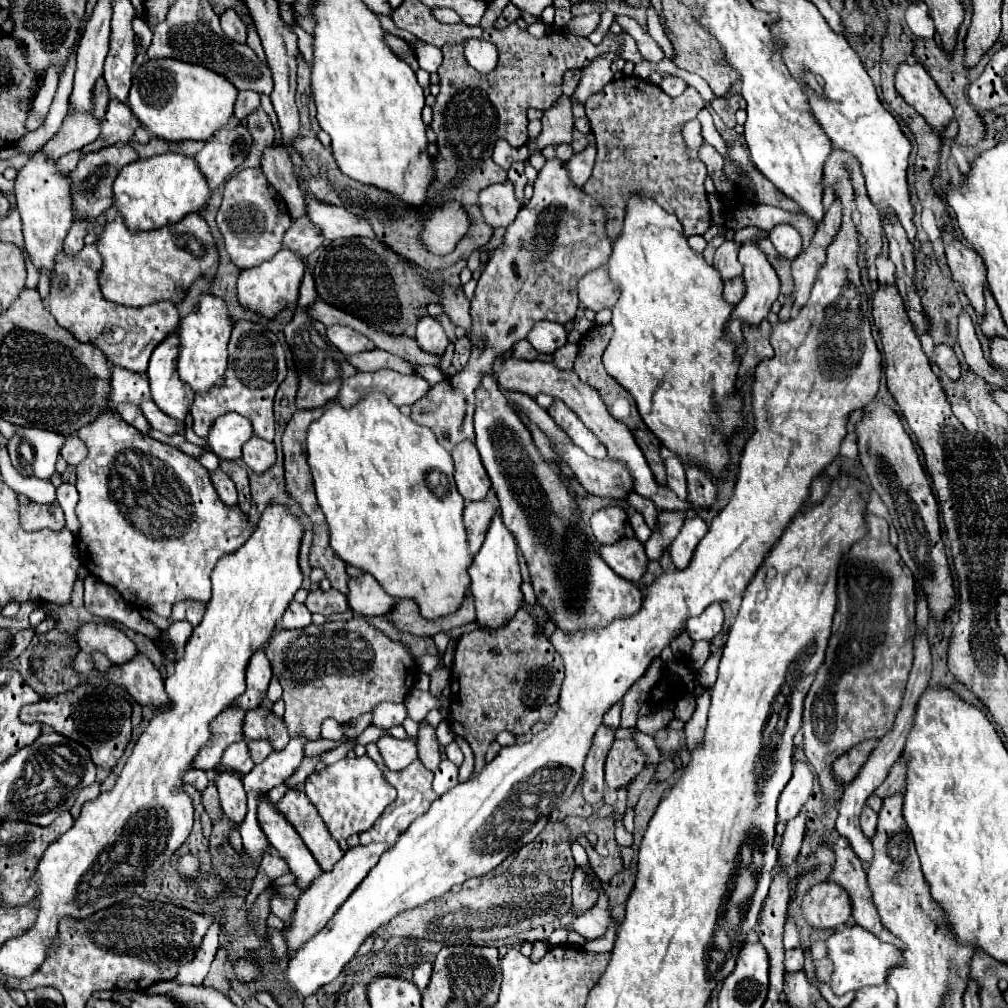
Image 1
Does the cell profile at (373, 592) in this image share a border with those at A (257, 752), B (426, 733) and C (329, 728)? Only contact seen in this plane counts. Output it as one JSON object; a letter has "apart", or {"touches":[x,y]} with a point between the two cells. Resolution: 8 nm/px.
{"A":"apart","B":"apart","C":"apart"}

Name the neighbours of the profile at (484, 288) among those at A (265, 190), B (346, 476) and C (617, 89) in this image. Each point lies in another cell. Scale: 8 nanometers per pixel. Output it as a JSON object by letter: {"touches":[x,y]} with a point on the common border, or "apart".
{"A":"apart","B":{"touches":[431,431]},"C":{"touches":[601,207]}}

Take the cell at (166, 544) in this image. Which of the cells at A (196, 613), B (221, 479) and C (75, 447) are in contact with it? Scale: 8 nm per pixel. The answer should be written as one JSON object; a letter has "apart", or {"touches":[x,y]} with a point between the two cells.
{"A":{"touches":[185,599]},"B":{"touches":[217,493]},"C":{"touches":[85,447]}}

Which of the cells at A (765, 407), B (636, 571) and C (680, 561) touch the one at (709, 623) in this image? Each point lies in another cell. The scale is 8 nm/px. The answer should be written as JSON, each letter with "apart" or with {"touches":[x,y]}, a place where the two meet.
{"A":{"touches":[700,613]},"B":"apart","C":"apart"}

